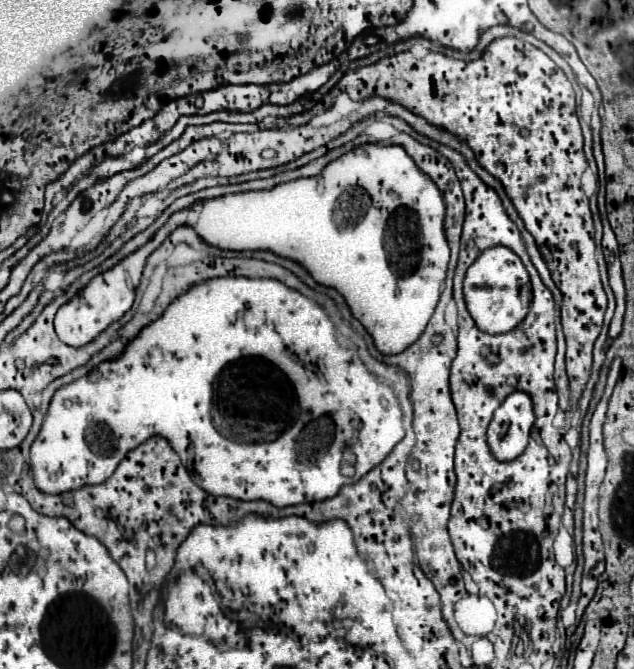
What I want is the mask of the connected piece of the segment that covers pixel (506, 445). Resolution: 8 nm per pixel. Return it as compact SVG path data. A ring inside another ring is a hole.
M512 392L494 412L488 426L488 444L496 460L510 462L528 446L530 428L534 424L532 400L526 392Z

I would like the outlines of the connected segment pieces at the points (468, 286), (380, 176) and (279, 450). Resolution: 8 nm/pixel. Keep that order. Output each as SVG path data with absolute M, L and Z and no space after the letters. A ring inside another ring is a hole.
M492 246L484 250L468 268L464 278L464 298L476 326L486 334L502 334L514 330L528 314L532 300L530 276L522 260L506 246Z
M364 144L330 162L314 178L298 178L278 184L272 190L240 192L204 200L194 208L172 214L148 244L104 274L98 274L84 290L80 290L74 300L60 306L54 320L58 338L72 348L80 348L90 340L96 340L112 322L120 320L134 304L146 258L178 226L194 228L206 244L220 250L270 250L272 254L302 264L316 278L316 282L334 288L344 296L352 316L360 320L360 324L374 338L374 346L380 354L400 354L414 344L418 336L422 336L442 294L450 260L450 248L444 236L444 200L436 184L418 170L402 146Z
M224 276L224 278L204 280L202 284L194 284L186 294L178 296L178 300L174 300L158 320L148 324L128 344L128 348L122 352L122 356L118 360L102 362L96 368L96 372L90 372L88 376L82 376L80 380L56 390L56 394L52 396L48 414L46 414L46 418L42 422L40 434L36 436L36 440L30 446L30 468L32 468L32 474L34 474L36 486L44 494L62 494L62 492L70 492L70 490L76 490L76 488L82 488L82 486L102 484L104 480L108 480L114 474L114 470L118 468L122 458L130 450L134 450L136 446L146 442L150 436L162 436L172 444L172 448L180 456L184 468L190 472L192 480L204 492L210 492L212 496L230 496L230 498L236 498L236 500L266 500L266 502L282 508L282 506L294 506L294 504L304 504L304 502L320 502L320 500L332 498L332 496L338 494L338 490L344 484L358 482L368 470L378 466L392 452L392 448L404 438L404 428L402 428L402 412L400 412L400 406L396 402L396 396L394 396L392 388L378 382L378 378L372 376L366 370L366 366L358 358L356 350L342 348L336 342L334 326L332 326L328 314L314 300L310 300L304 294L284 286L280 280ZM230 440L236 440L236 442L262 442L262 444L236 444L236 442L230 442ZM346 448L350 448L356 454L356 474L352 478L348 478L348 476L344 476L340 472L342 454L344 454Z

